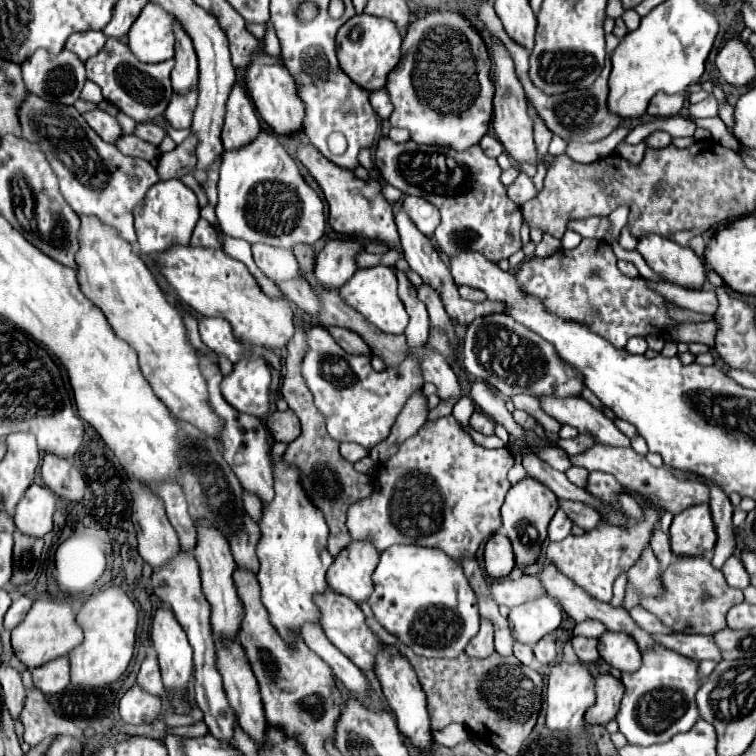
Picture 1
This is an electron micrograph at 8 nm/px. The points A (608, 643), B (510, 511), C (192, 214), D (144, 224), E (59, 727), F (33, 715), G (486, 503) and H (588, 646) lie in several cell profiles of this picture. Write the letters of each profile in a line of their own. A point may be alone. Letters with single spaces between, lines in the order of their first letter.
A
B
C D
E F
G
H

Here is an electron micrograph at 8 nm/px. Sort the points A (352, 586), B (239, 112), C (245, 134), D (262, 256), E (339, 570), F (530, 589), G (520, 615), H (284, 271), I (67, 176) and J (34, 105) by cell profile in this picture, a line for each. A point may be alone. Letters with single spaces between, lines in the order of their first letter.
A E
B C
D H
F
G
I J

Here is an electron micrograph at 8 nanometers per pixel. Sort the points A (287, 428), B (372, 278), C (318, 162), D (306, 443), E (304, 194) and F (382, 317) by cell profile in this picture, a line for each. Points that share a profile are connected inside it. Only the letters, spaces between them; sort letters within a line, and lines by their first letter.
A
B F
C
D
E

